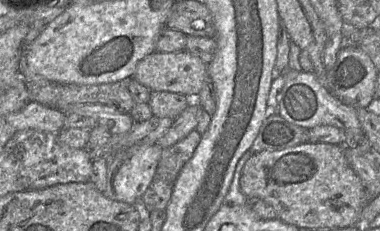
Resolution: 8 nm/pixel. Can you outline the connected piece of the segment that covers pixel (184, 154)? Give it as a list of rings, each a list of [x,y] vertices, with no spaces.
[[[193,130],[181,141],[162,149],[153,180],[142,196],[142,200],[149,211],[165,211],[179,172],[193,156],[201,141],[201,136],[202,134]]]

